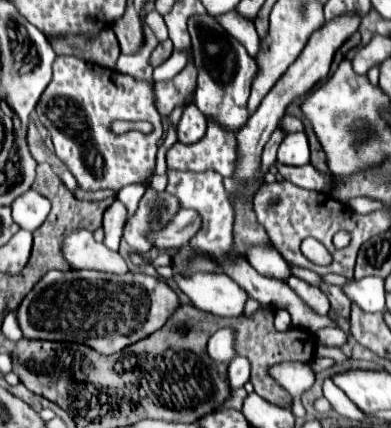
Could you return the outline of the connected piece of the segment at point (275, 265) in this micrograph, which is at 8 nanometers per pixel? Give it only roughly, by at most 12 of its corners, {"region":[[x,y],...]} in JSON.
{"region":[[250,247],[258,273],[286,281],[290,267],[274,247]]}

